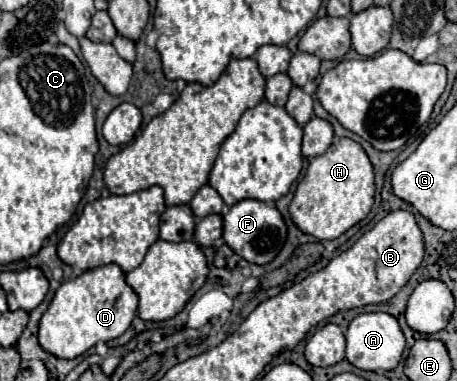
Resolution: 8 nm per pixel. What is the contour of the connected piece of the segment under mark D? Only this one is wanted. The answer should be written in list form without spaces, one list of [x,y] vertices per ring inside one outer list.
[[[114,263],[94,267],[60,285],[50,307],[40,319],[38,341],[48,353],[60,359],[74,359],[86,353],[98,341],[110,341],[120,337],[130,327],[136,309],[138,295],[126,283],[124,271]]]

